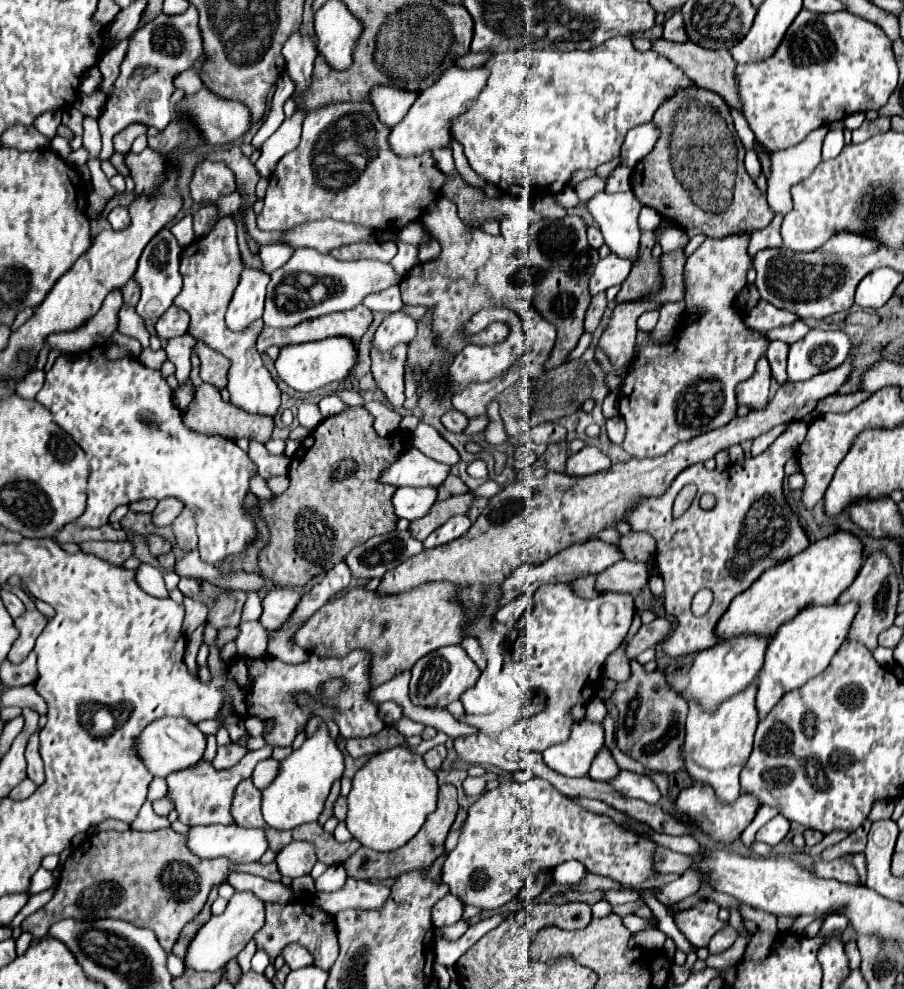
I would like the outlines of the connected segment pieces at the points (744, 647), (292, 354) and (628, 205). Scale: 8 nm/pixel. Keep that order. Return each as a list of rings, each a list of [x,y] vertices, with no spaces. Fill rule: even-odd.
[[[735,636],[735,638],[727,638],[719,644],[715,644],[713,648],[699,652],[691,670],[689,670],[689,686],[683,692],[685,700],[693,698],[697,700],[705,710],[715,710],[721,702],[725,702],[727,698],[731,698],[733,694],[741,692],[743,688],[747,688],[747,684],[751,684],[761,666],[763,666],[763,658],[765,658],[765,648],[769,644],[769,638],[765,636]]]
[[[329,338],[319,340],[313,344],[295,344],[295,346],[281,346],[279,358],[275,360],[275,370],[279,380],[283,380],[287,386],[291,386],[297,392],[309,394],[313,390],[319,390],[331,382],[345,382],[349,372],[357,364],[357,350],[353,348],[351,340],[345,338]]]
[[[633,192],[621,194],[595,194],[587,210],[593,214],[605,244],[619,258],[627,258],[633,264],[639,260],[639,224],[637,216],[643,206],[633,196]]]

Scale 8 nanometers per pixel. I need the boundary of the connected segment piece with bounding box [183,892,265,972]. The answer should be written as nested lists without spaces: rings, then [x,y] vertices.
[[[235,892],[229,900],[227,908],[219,916],[211,916],[193,936],[187,946],[183,964],[195,972],[219,972],[225,970],[227,962],[237,958],[237,954],[245,948],[249,940],[253,940],[255,932],[265,924],[265,904],[251,892]]]

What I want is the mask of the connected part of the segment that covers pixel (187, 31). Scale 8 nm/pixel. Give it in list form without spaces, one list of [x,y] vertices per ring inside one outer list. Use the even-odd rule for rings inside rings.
[[[189,6],[185,14],[177,14],[177,16],[159,14],[155,20],[151,20],[131,36],[129,50],[121,64],[121,74],[115,82],[113,96],[107,100],[105,110],[97,118],[101,140],[103,140],[103,150],[99,154],[101,162],[111,158],[113,154],[111,138],[117,132],[121,132],[121,128],[139,122],[149,128],[157,128],[161,132],[171,122],[173,114],[169,114],[171,108],[169,98],[175,92],[173,80],[181,72],[191,70],[199,60],[199,56],[203,54],[203,40],[197,20],[199,20],[197,8]]]

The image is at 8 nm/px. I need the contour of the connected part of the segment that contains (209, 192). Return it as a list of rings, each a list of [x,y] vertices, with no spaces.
[[[203,160],[197,164],[191,178],[191,200],[195,204],[215,202],[217,198],[237,190],[235,174],[223,162]]]

